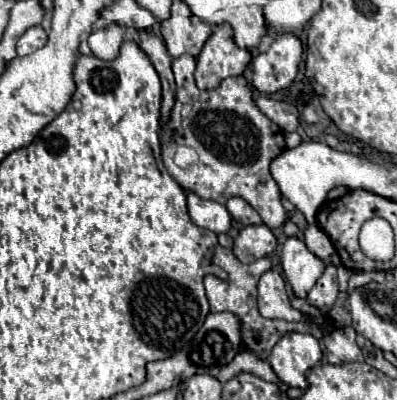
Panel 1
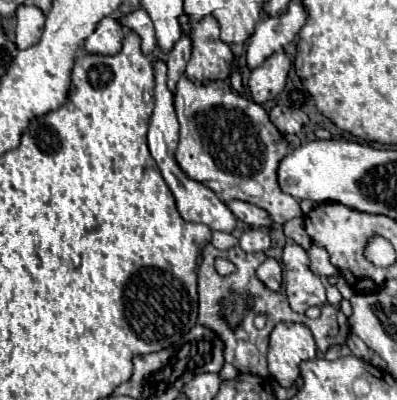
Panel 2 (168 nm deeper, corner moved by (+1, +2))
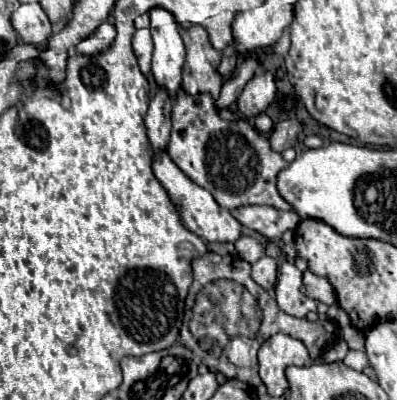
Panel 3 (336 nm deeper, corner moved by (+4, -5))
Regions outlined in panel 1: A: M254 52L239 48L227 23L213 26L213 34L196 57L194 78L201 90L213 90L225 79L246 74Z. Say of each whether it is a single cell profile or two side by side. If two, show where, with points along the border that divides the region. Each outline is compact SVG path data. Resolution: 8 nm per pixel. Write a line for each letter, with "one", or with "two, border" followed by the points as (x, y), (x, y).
A: one

